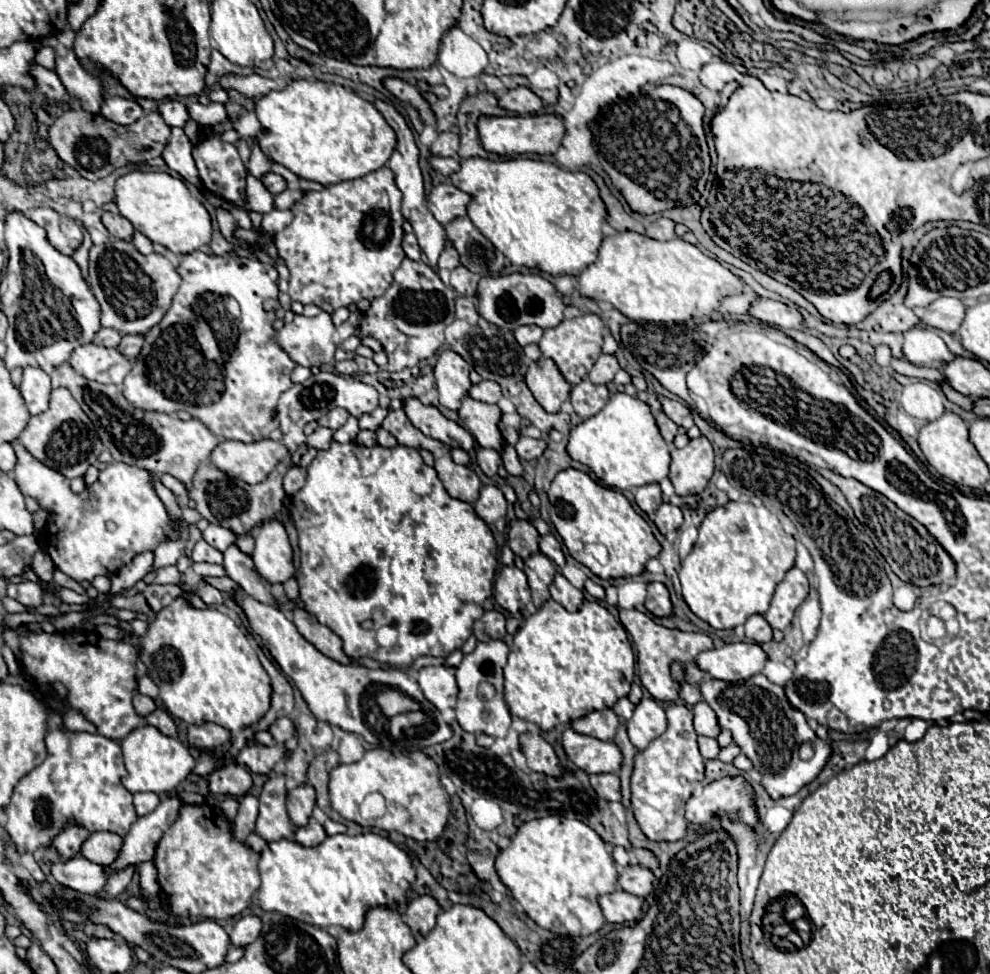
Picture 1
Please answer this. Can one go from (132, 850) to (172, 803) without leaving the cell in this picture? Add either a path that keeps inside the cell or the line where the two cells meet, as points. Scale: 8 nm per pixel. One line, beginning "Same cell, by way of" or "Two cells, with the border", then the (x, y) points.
Same cell, by way of (131, 845)

